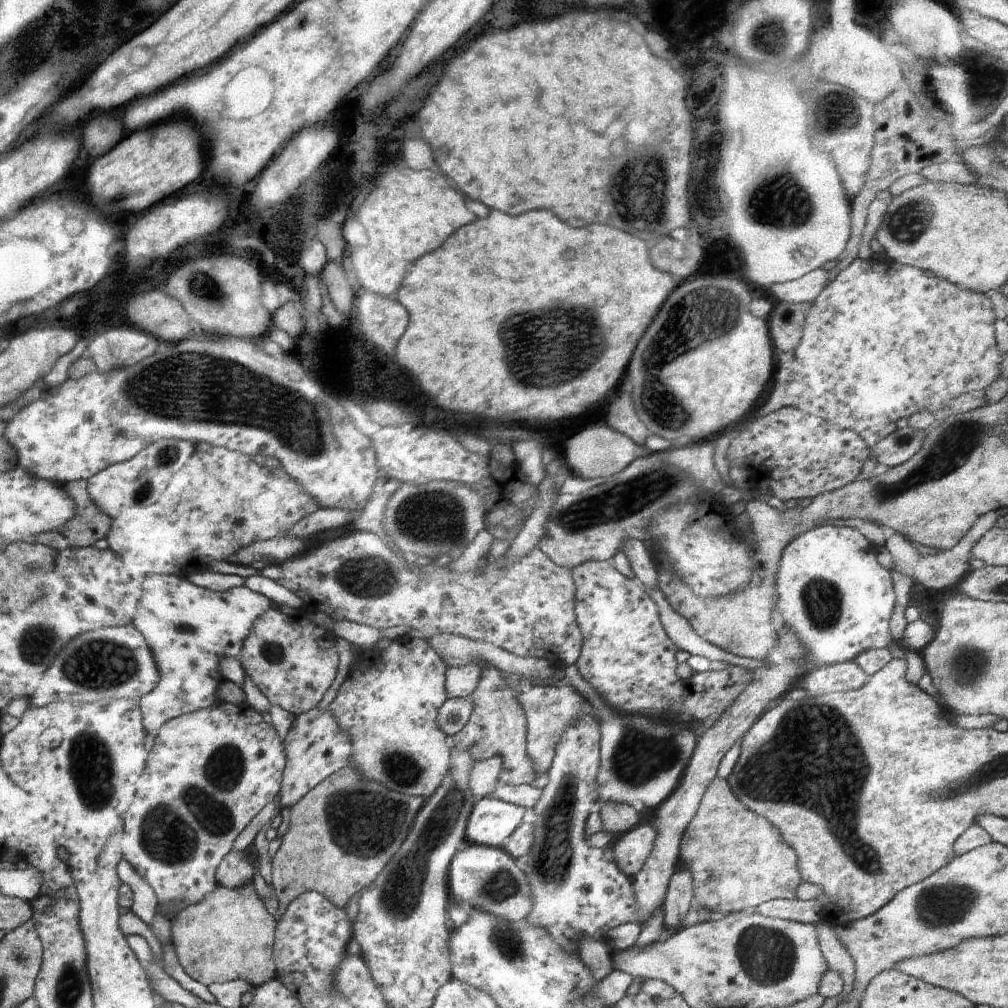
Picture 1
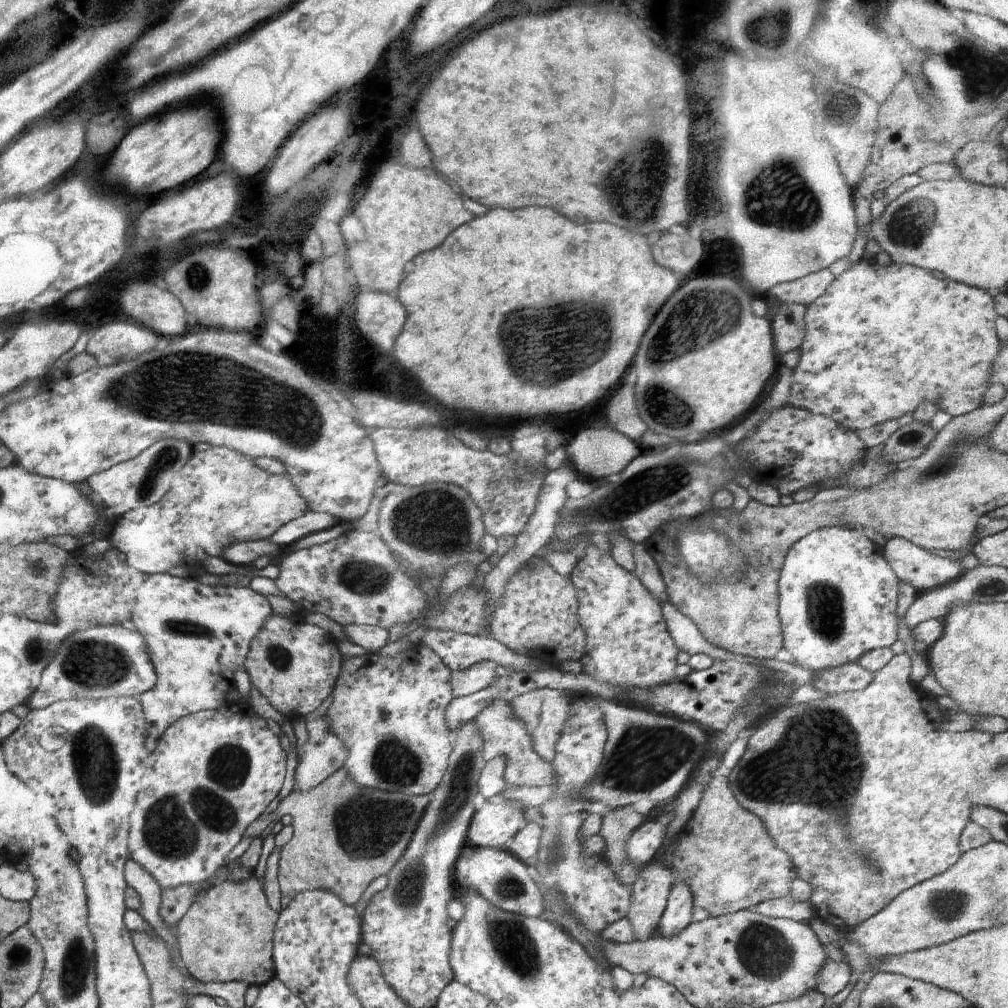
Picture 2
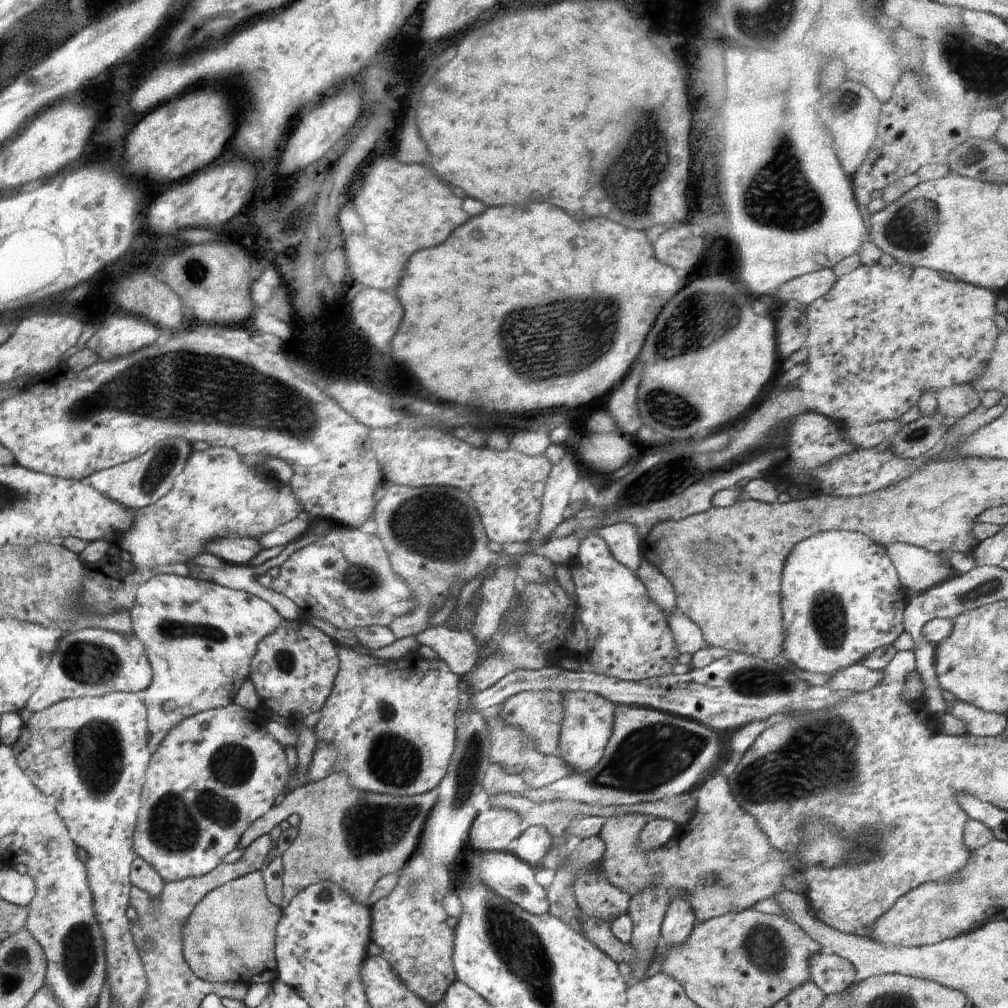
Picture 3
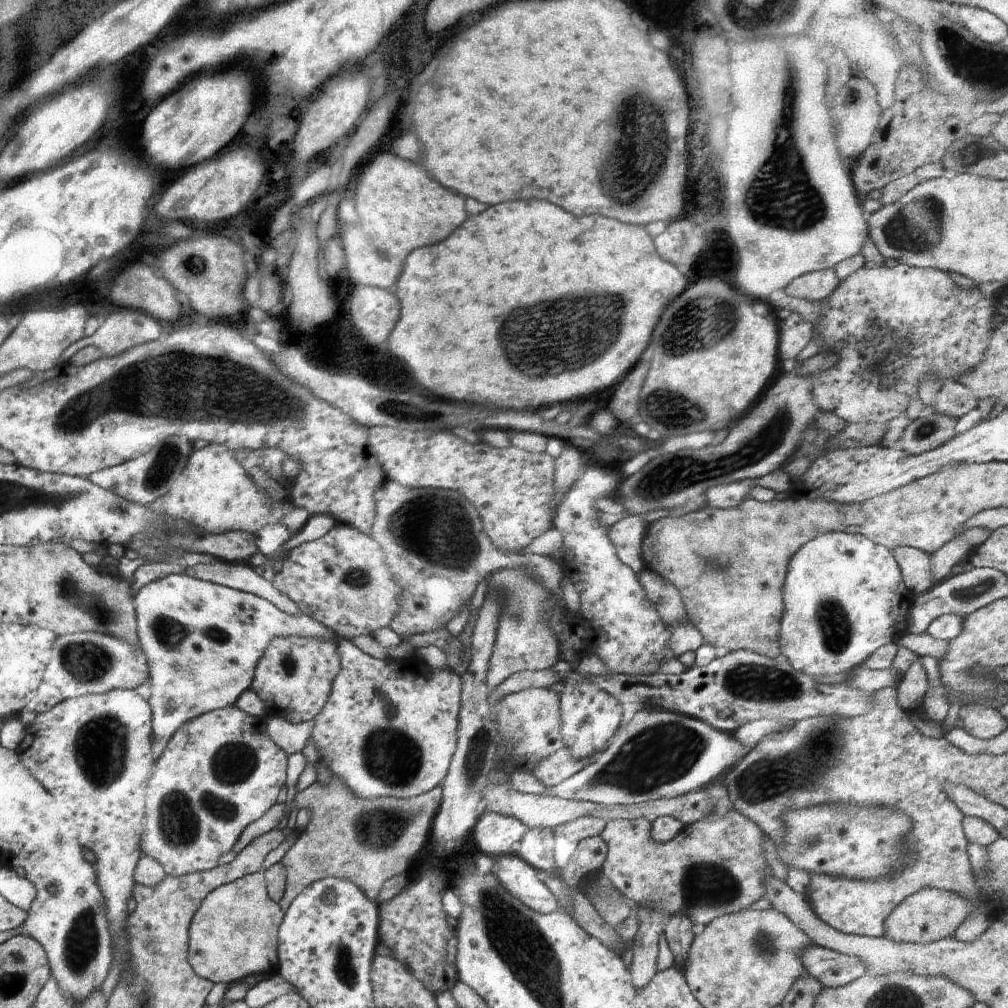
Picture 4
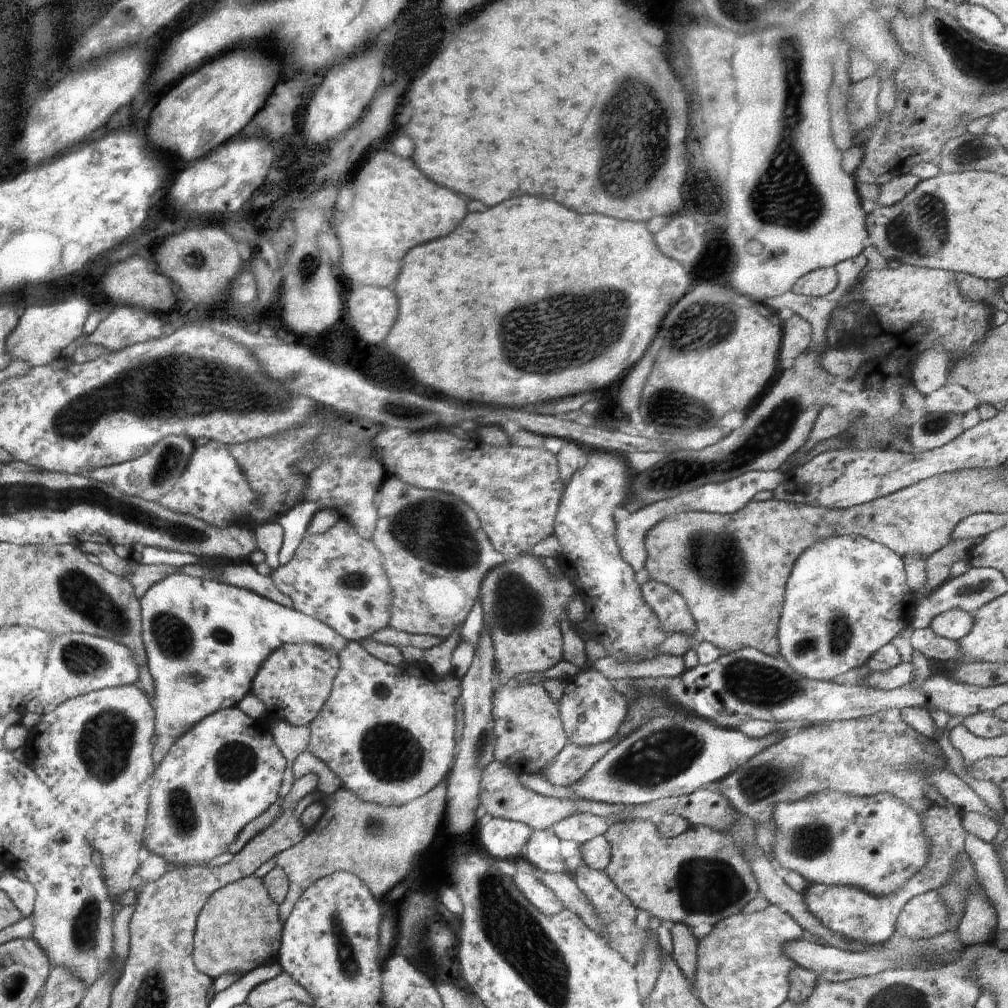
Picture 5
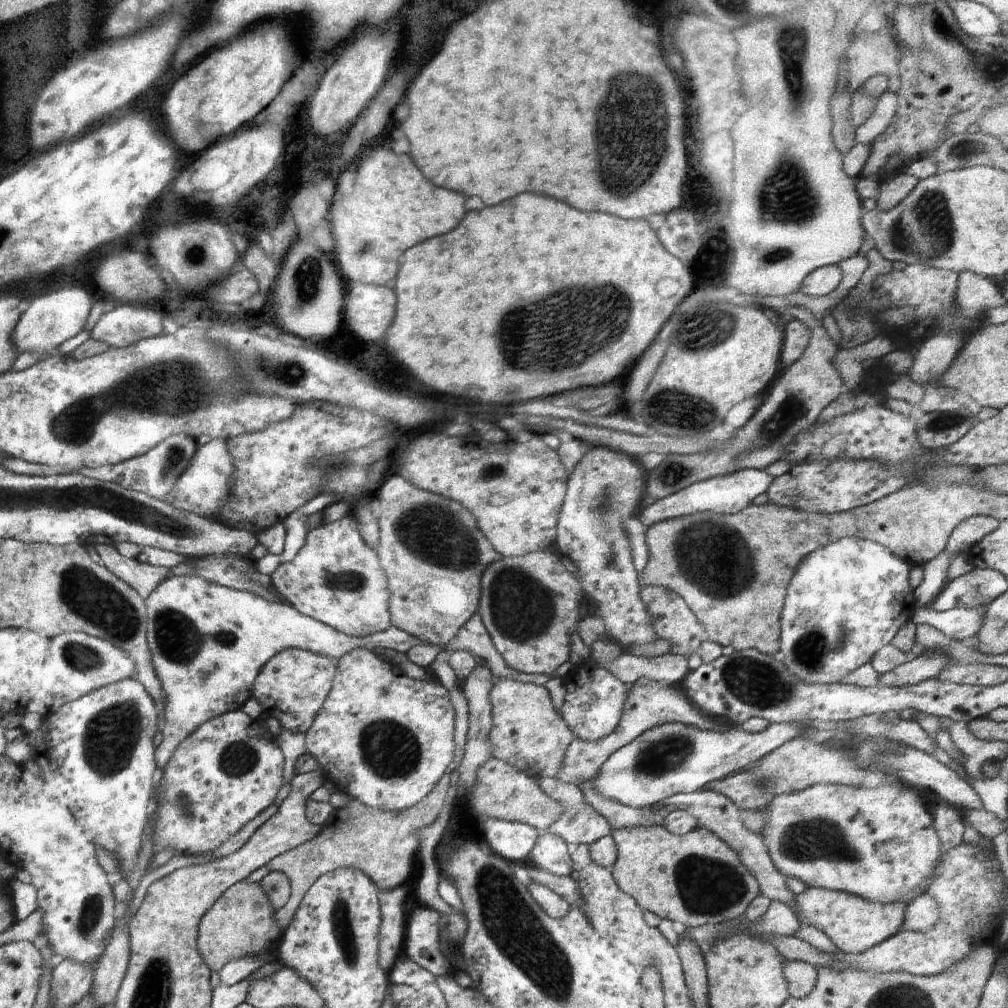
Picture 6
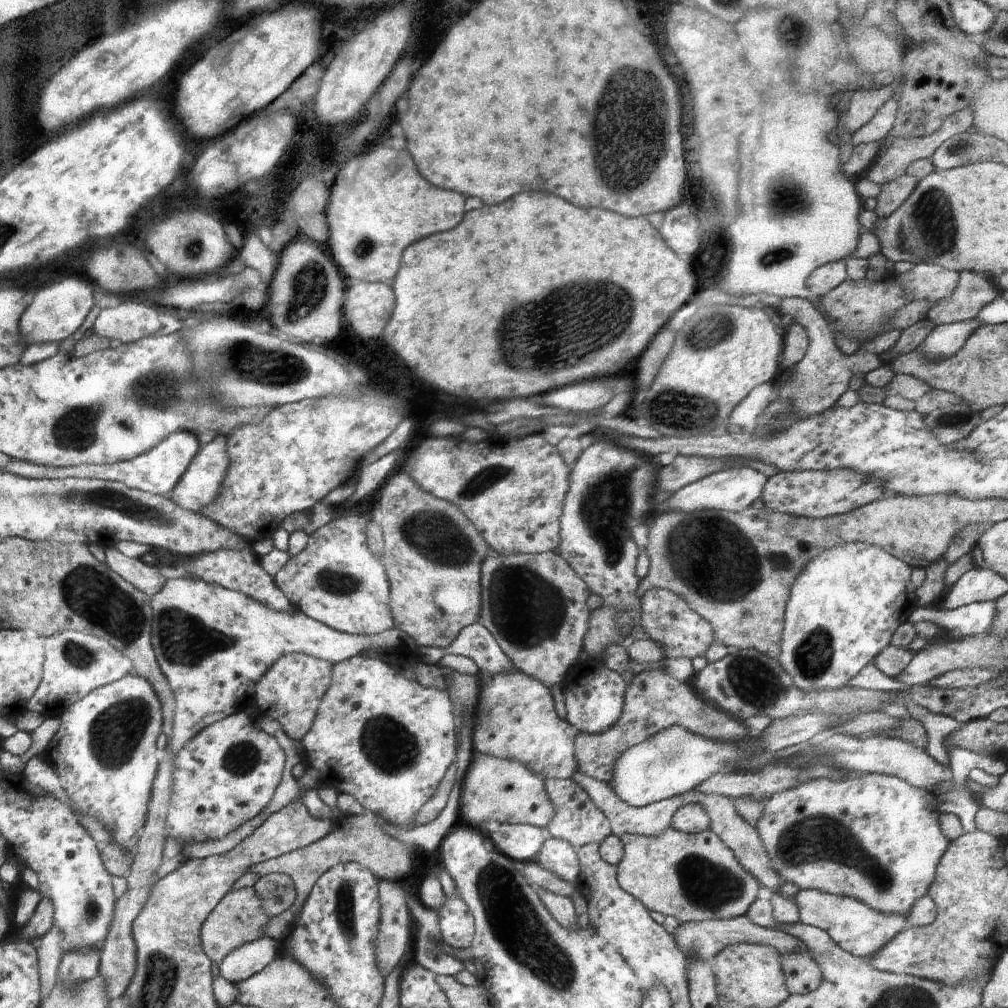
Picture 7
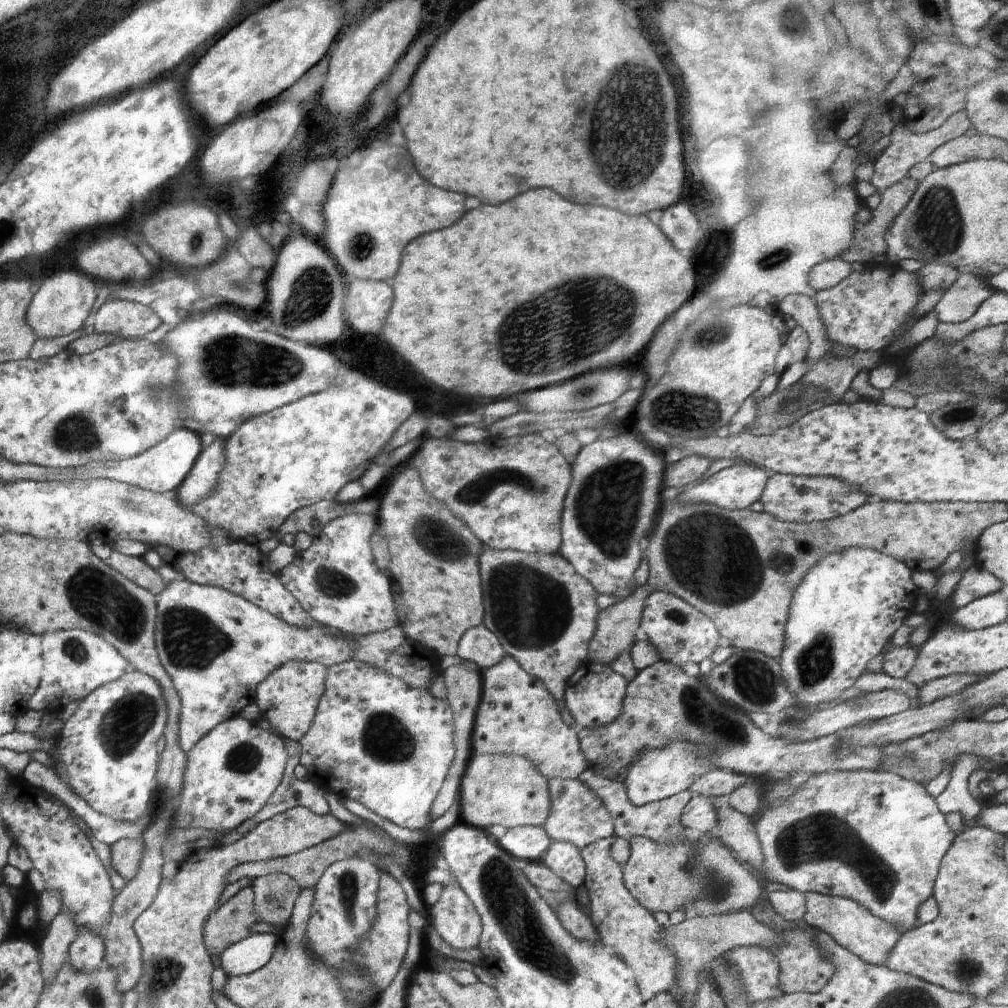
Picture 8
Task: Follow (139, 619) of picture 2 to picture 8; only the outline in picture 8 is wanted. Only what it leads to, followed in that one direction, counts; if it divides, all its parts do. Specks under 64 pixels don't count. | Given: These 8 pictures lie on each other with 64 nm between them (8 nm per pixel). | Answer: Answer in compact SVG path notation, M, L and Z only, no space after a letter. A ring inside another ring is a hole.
M184 577L171 582L166 587L166 590L158 597L157 649L159 650L159 655L161 656L162 662L165 664L166 670L170 673L170 676L173 676L174 688L176 688L180 700L182 700L182 702L180 702L180 710L175 715L175 719L180 722L180 744L187 753L192 751L193 748L201 742L202 738L208 735L210 731L213 731L218 725L242 715L245 708L248 707L249 704L255 702L257 698L257 688L260 686L262 680L270 673L276 671L277 668L281 667L284 663L289 663L290 660L296 659L307 660L319 662L328 668L329 666L337 665L352 659L357 652L355 640L348 635L341 635L340 633L335 635L329 627L319 627L314 623L308 623L307 625L291 625L288 621L273 615L268 609L263 609L255 605L252 601L246 600L245 596L222 587L195 583Z

